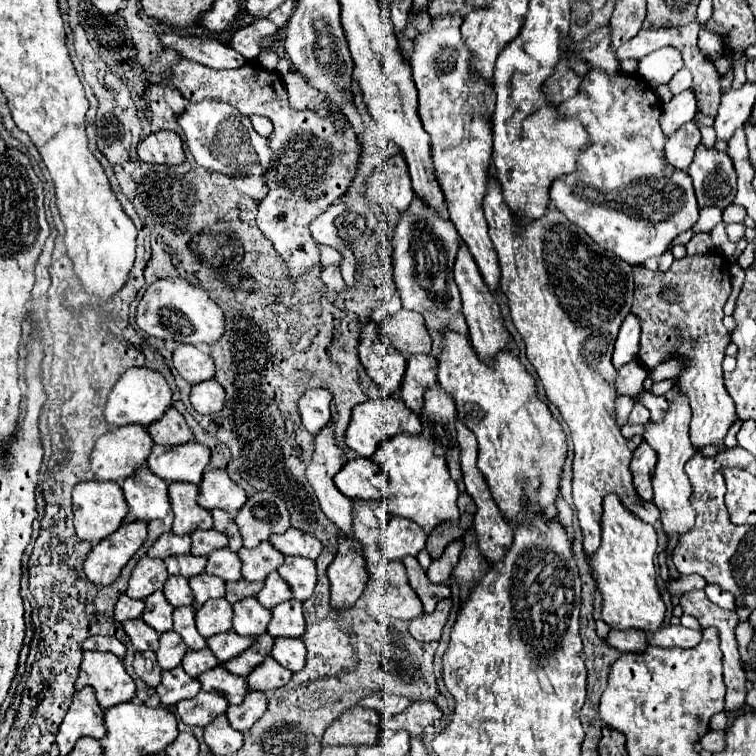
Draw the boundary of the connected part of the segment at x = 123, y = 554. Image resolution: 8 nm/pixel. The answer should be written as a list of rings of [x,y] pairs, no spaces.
[[[146,522],[122,524],[114,534],[96,544],[84,562],[88,580],[94,580],[102,586],[112,584],[120,576],[120,570],[126,566],[126,562],[144,544],[148,534],[146,526]]]

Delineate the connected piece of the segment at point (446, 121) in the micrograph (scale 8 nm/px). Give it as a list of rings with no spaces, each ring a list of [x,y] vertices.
[[[460,14],[434,16],[432,28],[414,36],[408,60],[418,88],[418,116],[424,130],[430,134],[432,166],[436,182],[444,194],[450,220],[474,256],[484,282],[492,292],[498,292],[500,266],[496,264],[496,252],[492,248],[492,240],[488,240],[488,224],[482,212],[486,178],[492,166],[492,124],[488,120],[492,120],[496,98],[492,86],[488,86],[480,74],[470,72],[472,52],[460,36],[460,24]]]

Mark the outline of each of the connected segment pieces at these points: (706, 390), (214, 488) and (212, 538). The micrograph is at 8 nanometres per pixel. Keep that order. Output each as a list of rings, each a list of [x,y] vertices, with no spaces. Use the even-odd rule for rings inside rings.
[[[698,254],[698,256],[684,256],[682,260],[674,260],[670,270],[666,272],[650,272],[646,268],[634,266],[634,304],[632,304],[632,314],[640,320],[640,328],[642,328],[642,336],[640,336],[640,362],[652,370],[654,366],[658,366],[666,356],[670,356],[670,352],[682,352],[684,356],[690,356],[690,364],[688,370],[678,378],[682,390],[690,396],[692,402],[692,424],[690,424],[690,440],[694,444],[694,448],[704,448],[704,446],[716,446],[718,452],[724,452],[724,436],[728,432],[728,428],[738,420],[736,410],[734,410],[734,402],[728,396],[724,382],[722,382],[722,360],[724,360],[724,348],[730,342],[730,334],[726,332],[724,324],[722,324],[722,306],[728,300],[730,292],[732,292],[732,284],[730,284],[730,266],[726,262],[724,256],[720,254]],[[666,288],[672,288],[674,292],[678,292],[678,298],[674,302],[662,300],[662,292]]]
[[[210,468],[204,472],[202,484],[200,484],[200,494],[198,494],[198,504],[214,510],[220,508],[228,512],[230,516],[236,516],[236,512],[246,504],[248,496],[244,488],[234,484],[226,470],[222,468]]]
[[[196,530],[190,534],[192,538],[192,554],[202,556],[202,554],[210,554],[218,548],[226,548],[228,546],[228,536],[216,532],[216,530]]]

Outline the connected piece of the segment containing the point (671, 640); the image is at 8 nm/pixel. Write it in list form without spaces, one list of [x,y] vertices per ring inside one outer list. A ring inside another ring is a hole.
[[[666,626],[650,636],[650,644],[660,648],[694,648],[700,644],[700,640],[700,630],[690,630],[684,626]]]

